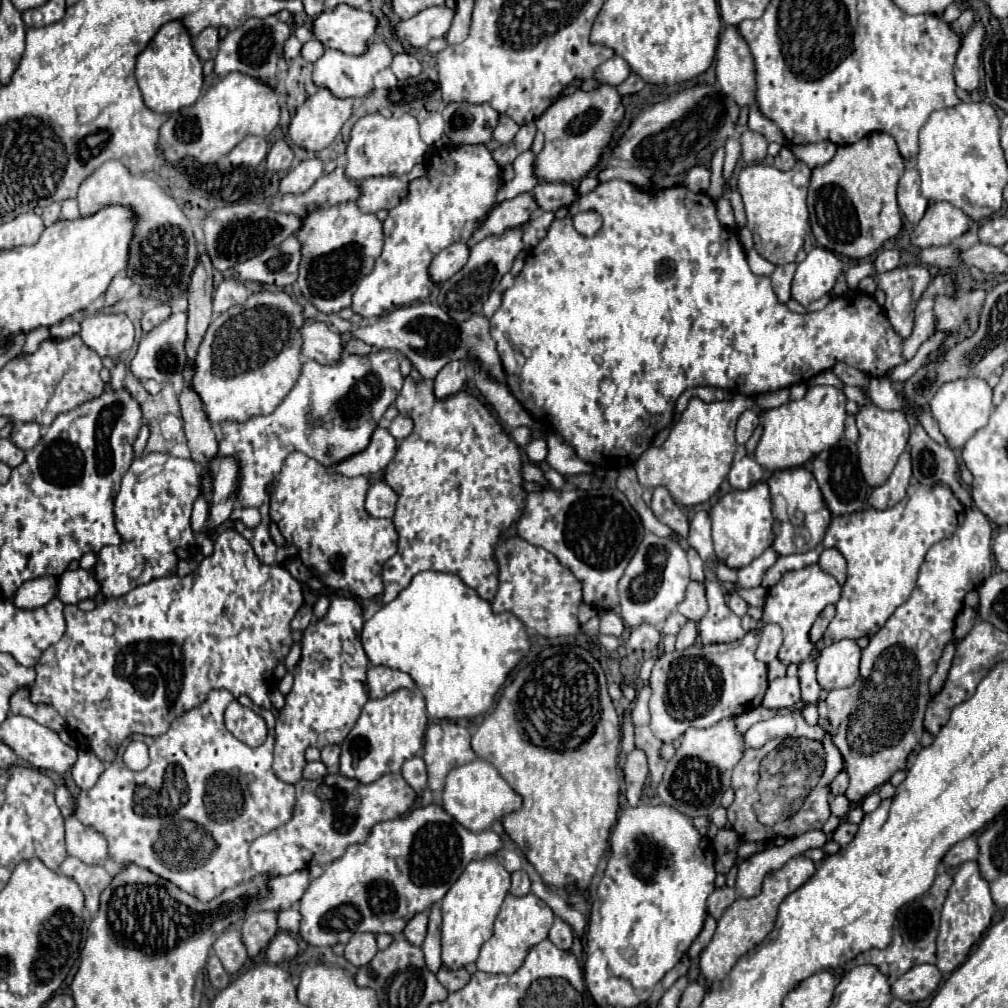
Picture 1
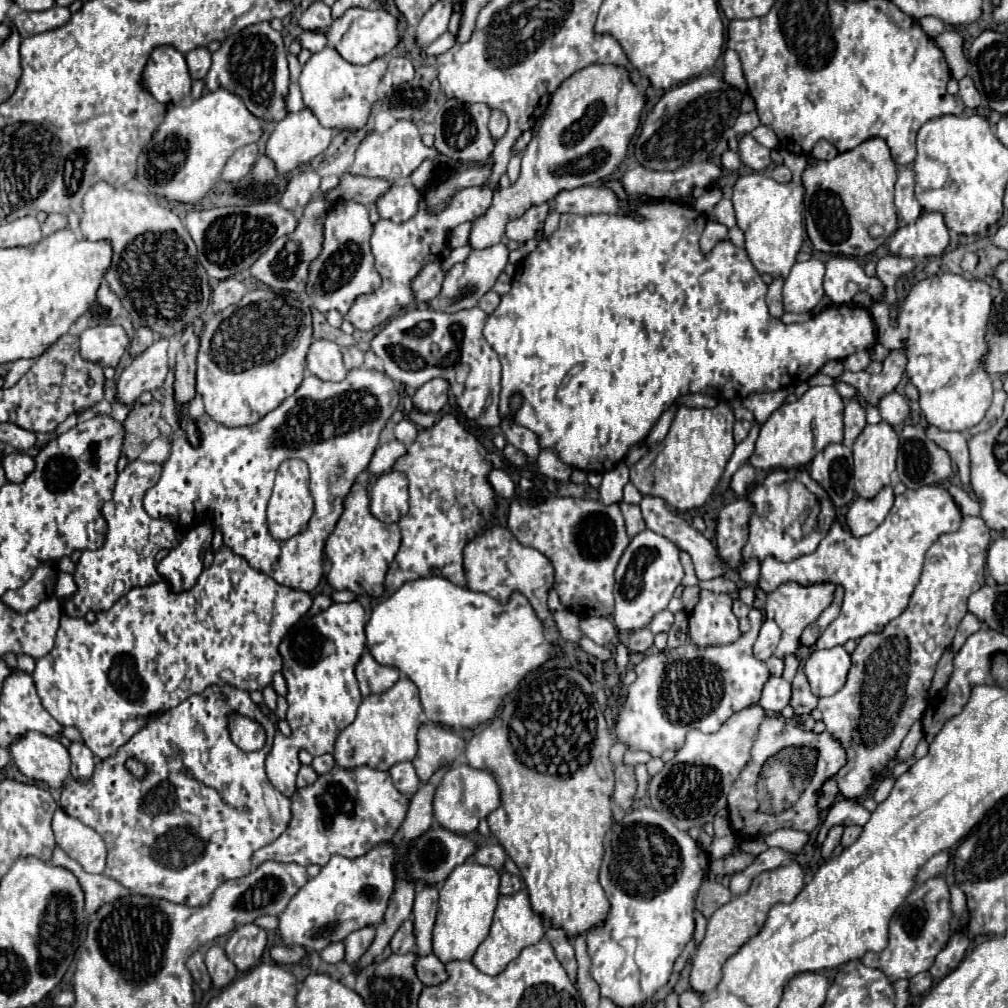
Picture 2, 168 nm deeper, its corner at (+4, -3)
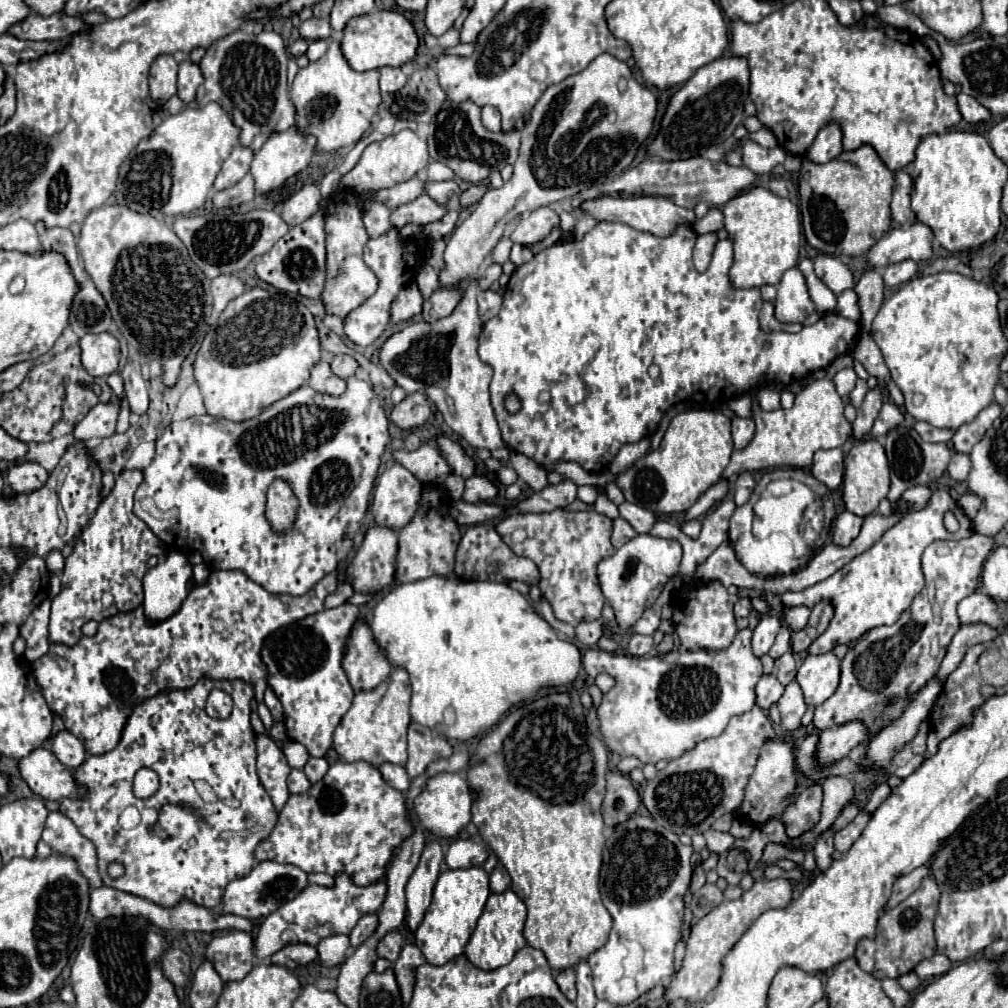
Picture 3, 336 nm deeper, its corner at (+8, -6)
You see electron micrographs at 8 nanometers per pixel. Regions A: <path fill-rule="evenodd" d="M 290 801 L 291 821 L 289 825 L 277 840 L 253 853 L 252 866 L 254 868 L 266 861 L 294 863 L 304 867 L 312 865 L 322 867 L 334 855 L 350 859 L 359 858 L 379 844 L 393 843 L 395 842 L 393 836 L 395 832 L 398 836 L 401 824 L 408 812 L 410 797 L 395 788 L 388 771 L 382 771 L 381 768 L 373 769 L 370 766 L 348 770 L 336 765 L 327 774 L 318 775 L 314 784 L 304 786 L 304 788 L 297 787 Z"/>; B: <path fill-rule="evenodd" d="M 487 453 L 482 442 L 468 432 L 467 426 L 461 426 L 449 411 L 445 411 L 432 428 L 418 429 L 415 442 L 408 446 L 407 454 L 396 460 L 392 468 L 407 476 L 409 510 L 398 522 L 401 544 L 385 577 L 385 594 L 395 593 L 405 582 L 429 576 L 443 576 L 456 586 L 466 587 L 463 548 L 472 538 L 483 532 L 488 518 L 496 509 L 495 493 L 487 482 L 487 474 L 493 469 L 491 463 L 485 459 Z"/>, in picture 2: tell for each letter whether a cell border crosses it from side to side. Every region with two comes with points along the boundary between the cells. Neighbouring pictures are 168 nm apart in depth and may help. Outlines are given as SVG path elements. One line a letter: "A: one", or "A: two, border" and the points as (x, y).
A: one
B: one

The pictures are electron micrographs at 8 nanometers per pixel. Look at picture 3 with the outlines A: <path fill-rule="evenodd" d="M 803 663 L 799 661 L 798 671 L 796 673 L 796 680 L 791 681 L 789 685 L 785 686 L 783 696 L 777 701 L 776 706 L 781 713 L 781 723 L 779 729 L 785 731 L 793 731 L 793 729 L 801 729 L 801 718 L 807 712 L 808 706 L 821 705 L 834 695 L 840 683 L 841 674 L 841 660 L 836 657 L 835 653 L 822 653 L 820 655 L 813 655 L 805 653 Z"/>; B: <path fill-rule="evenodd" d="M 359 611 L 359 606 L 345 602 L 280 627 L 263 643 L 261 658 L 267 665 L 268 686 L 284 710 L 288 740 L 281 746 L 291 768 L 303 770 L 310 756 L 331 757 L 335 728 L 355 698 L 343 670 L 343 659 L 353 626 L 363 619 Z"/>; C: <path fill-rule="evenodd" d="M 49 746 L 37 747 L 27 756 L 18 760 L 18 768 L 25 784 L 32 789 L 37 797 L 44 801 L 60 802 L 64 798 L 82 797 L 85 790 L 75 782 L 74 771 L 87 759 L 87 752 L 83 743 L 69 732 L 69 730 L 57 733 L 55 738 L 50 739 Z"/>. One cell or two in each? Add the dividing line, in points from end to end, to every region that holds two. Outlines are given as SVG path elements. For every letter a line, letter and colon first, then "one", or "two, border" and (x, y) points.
A: two, border (795, 680), (798, 682), (804, 701), (808, 705)
B: two, border (288, 739), (291, 738), (300, 742), (310, 755)
C: two, border (49, 746), (49, 749), (73, 771)

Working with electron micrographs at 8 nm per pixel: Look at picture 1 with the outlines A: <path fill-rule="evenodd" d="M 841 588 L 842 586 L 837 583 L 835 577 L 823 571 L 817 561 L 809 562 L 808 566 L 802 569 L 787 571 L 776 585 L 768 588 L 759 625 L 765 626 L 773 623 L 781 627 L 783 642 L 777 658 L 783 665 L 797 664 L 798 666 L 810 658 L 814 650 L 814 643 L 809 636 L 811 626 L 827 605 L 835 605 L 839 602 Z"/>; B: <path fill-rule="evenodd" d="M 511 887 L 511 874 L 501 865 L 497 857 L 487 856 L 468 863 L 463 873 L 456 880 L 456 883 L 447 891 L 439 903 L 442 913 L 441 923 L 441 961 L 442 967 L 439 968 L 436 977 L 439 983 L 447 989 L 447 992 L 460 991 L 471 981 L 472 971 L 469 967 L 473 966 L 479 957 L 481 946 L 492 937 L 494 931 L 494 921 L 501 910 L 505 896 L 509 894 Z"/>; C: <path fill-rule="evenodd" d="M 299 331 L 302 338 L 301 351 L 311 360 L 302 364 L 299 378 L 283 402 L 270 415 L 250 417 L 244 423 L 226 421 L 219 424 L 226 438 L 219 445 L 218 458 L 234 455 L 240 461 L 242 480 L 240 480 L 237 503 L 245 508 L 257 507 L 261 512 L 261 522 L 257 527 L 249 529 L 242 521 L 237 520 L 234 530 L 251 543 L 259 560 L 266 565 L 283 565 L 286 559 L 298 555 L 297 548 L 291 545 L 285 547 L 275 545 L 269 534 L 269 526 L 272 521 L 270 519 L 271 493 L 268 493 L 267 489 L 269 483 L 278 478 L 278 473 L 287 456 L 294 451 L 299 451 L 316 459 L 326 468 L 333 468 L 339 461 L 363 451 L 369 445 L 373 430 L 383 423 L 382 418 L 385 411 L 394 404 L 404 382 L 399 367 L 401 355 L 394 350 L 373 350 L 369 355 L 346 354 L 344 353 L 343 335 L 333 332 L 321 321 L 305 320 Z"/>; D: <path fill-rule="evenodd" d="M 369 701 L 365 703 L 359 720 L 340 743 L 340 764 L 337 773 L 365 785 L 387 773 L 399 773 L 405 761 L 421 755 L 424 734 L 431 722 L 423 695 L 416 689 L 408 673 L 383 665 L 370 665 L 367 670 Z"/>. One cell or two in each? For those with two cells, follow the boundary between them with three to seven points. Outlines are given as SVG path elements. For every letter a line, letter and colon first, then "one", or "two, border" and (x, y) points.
A: one
B: two, border (442, 966), (450, 970), (468, 968)
C: two, border (343, 352), (333, 364), (323, 364), (311, 360)
D: two, border (415, 689), (399, 688), (383, 698), (370, 698)

